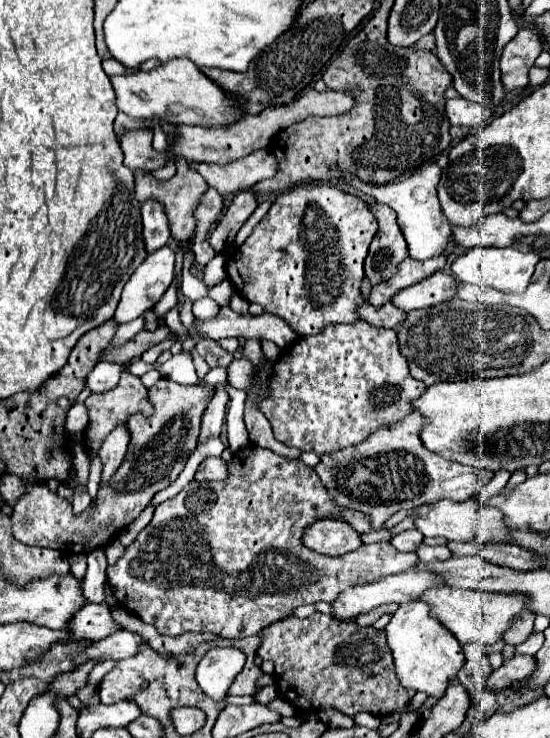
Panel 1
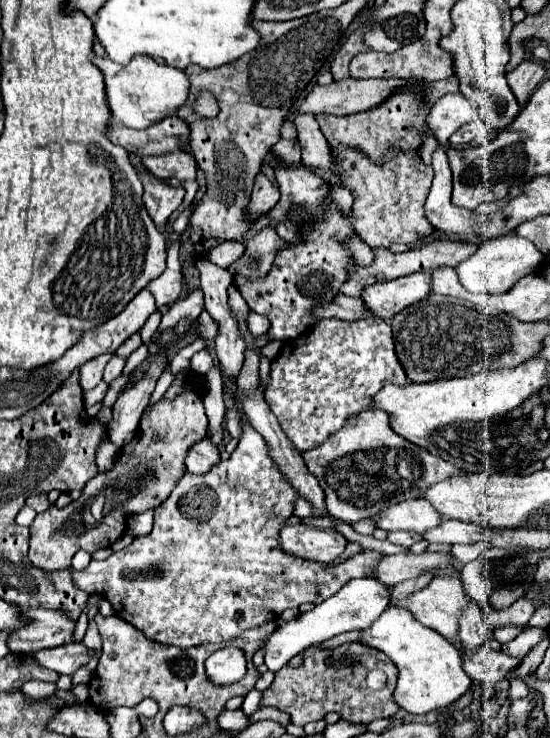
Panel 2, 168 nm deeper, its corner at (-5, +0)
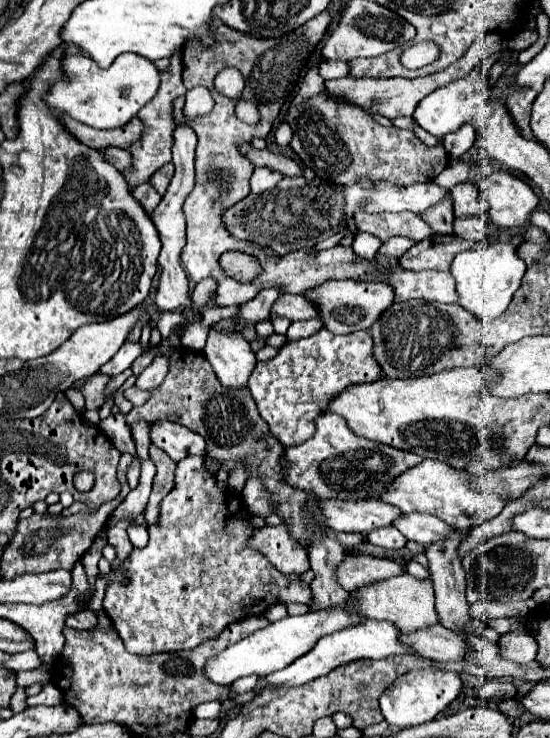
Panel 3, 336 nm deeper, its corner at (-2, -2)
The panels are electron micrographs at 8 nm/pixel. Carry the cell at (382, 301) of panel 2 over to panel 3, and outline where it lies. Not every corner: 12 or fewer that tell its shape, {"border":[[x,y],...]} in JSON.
{"border":[[327,281],[305,297],[325,329],[371,327],[395,301],[379,281]]}

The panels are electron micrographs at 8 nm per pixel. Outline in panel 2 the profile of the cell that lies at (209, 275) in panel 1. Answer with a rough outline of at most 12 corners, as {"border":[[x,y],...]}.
{"border":[[198,287],[162,317],[158,333],[182,319],[194,321],[204,309]]}

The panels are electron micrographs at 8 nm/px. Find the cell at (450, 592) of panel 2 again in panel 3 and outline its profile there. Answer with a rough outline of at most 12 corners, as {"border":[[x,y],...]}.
{"border":[[407,573],[351,591],[365,619],[401,633],[439,621],[431,581]]}

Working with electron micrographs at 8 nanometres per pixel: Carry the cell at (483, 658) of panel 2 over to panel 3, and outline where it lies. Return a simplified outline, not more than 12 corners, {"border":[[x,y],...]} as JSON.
{"border":[[435,623],[399,635],[415,655],[457,661],[469,653],[461,635]]}

